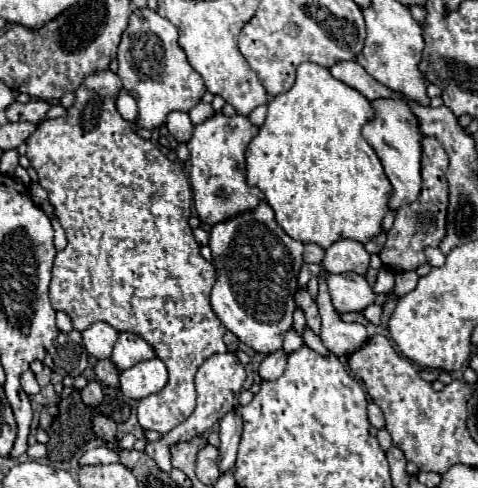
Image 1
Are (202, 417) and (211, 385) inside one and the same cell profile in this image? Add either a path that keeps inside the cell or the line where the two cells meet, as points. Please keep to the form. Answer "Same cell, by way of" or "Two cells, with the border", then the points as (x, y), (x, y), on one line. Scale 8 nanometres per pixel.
Same cell, by way of (205, 412)

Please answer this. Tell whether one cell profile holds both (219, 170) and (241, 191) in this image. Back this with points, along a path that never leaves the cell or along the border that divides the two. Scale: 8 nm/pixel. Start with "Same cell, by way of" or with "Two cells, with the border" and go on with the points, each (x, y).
Same cell, by way of (233, 184)

